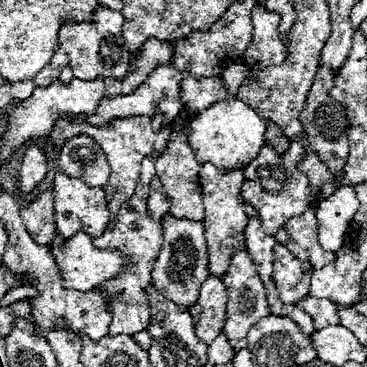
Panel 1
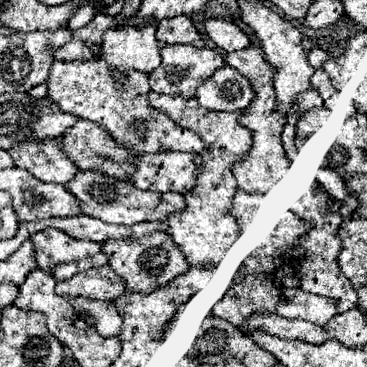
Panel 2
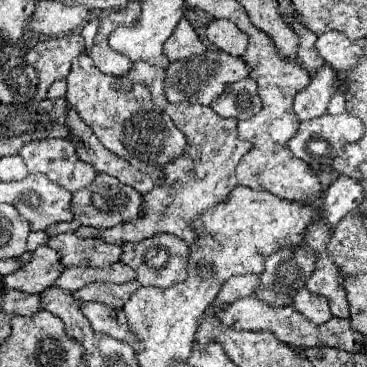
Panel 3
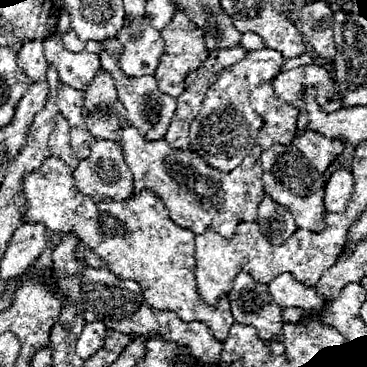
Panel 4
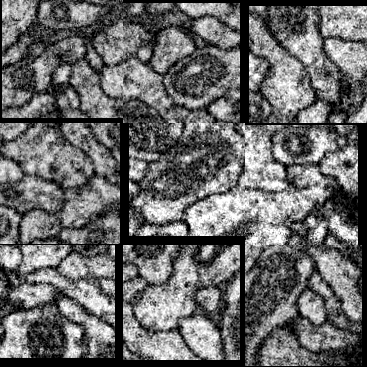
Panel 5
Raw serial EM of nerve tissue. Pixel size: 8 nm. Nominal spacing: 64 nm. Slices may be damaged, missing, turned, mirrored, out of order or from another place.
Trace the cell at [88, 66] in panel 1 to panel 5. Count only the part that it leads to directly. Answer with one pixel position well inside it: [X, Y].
[289, 146]

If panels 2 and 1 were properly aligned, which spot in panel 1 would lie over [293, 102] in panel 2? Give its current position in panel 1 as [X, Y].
[77, 94]

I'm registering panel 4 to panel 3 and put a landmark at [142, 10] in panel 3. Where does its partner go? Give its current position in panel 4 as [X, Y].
[344, 106]

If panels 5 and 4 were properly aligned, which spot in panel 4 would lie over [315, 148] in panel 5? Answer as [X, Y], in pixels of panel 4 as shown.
[250, 313]

